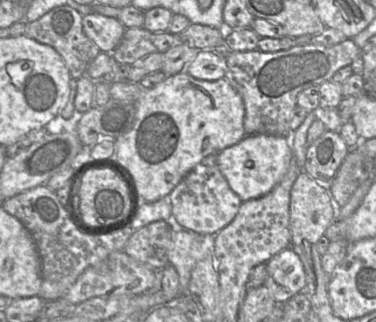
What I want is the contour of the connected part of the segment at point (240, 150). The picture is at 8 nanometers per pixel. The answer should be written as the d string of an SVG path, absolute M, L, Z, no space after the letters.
M246 135L241 141L216 154L217 165L231 189L243 201L270 192L286 174L292 159L290 136Z

